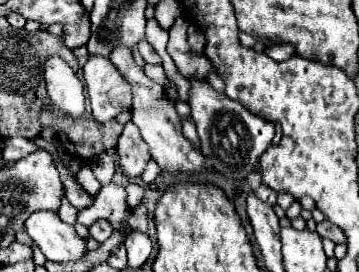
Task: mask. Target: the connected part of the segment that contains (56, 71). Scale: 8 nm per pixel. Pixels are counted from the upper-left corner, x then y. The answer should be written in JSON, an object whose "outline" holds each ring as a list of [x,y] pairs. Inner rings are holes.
{"outline":[[[50,58],[46,62],[46,86],[48,96],[70,116],[84,114],[84,86],[74,70],[62,58]]]}

